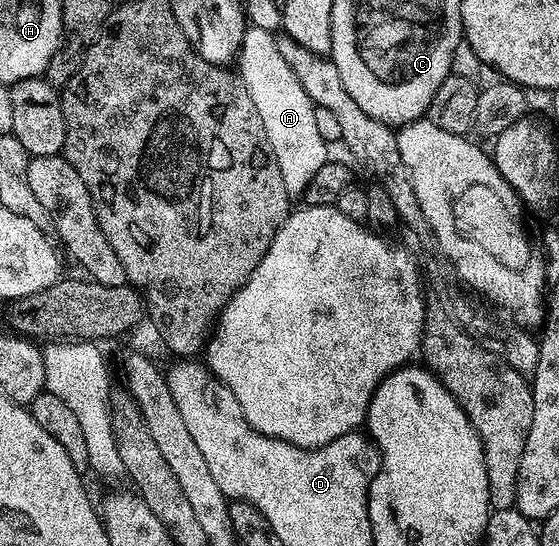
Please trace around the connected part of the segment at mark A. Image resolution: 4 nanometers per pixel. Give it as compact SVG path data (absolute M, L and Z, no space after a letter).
M247 26L236 71L252 97L252 105L256 105L256 113L260 113L260 121L264 121L264 133L280 165L280 177L284 177L284 189L291 197L301 196L308 181L316 177L316 169L328 161L328 144L316 130L314 102L304 93L304 85L296 81L284 57L280 57L275 36L268 29Z

